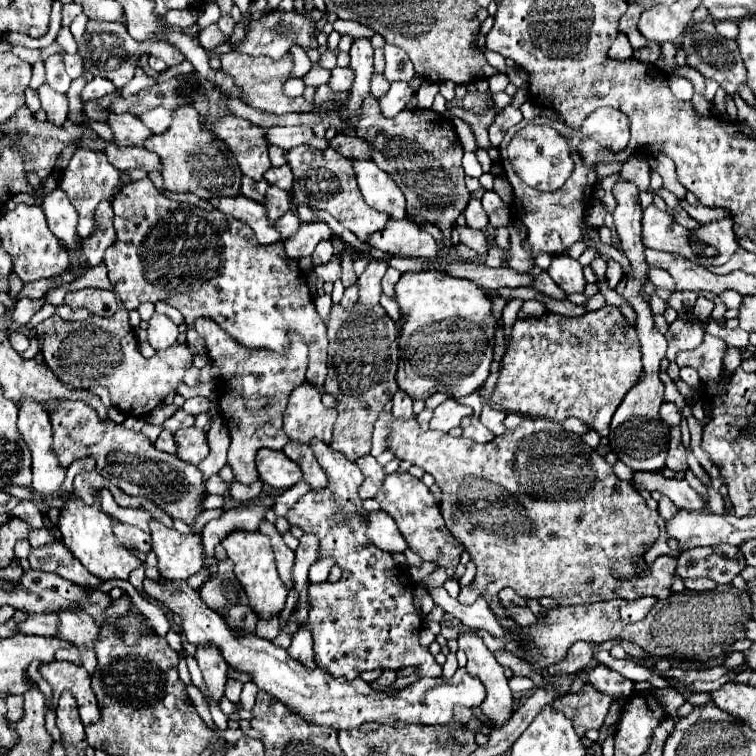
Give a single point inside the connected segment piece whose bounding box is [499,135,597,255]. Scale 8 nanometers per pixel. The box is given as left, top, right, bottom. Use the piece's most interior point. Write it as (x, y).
(553, 220)

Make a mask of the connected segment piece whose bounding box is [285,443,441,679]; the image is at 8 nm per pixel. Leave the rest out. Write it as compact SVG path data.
M311 443L311 449L325 469L329 483L327 487L305 493L289 509L285 519L303 533L315 535L319 539L319 557L335 559L335 565L343 571L337 583L309 587L311 611L305 625L313 633L315 663L327 673L345 679L355 679L363 671L397 671L401 667L415 667L419 677L441 677L441 665L431 651L419 643L423 623L413 605L409 579L397 569L393 557L377 549L365 535L367 511L359 497L359 487L363 483L361 469L325 443Z

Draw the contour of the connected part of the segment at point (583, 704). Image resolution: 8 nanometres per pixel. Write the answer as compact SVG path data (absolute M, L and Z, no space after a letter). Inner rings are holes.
M585 685L579 695L565 695L563 699L557 699L553 707L565 711L565 715L573 719L577 733L583 737L587 729L599 729L603 725L611 701L611 697L599 693L593 685Z

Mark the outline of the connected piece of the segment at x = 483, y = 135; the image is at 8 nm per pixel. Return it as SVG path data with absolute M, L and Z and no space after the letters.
M451 107L449 111L451 111L455 117L463 119L463 121L475 131L477 145L479 145L481 149L485 149L485 151L493 149L493 145L489 143L489 137L487 137L487 129L489 129L489 123L491 123L491 115L489 115L489 113L487 113L487 115L477 115L477 113L467 111L467 109L463 109L463 107Z

